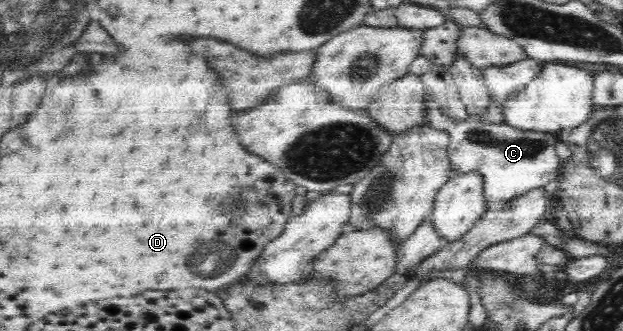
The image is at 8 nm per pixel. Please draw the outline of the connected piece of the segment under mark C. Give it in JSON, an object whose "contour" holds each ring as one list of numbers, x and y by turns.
{"contour":[[427,88,421,102,424,105,425,124,448,133,447,154,453,176,481,176,485,212,505,211,524,194,557,179,561,158,554,150,557,139,553,134,522,131,503,121,486,122,476,117,450,118,436,100,435,93]]}

